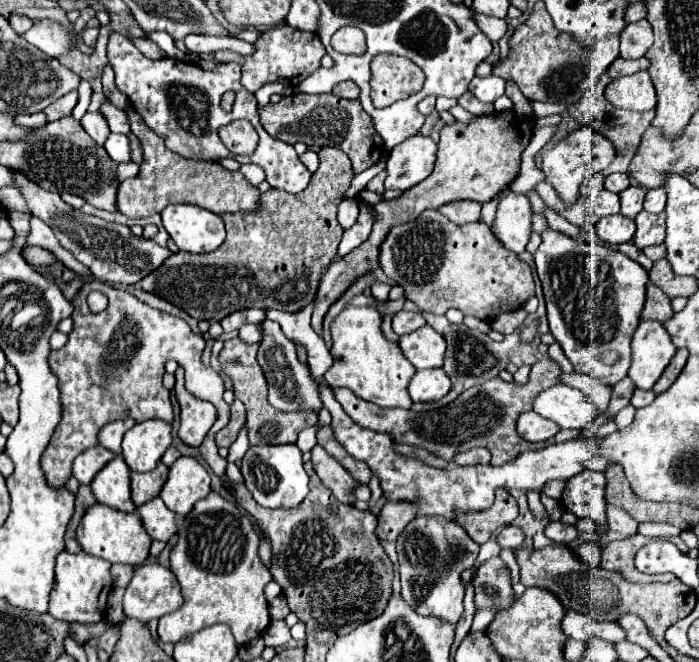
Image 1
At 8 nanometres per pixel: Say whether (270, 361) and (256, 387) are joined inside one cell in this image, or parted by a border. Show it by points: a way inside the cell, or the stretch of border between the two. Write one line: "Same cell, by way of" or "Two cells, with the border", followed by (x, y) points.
Two cells, with the border (258, 344), (257, 360), (263, 369), (263, 374), (268, 384), (268, 401), (270, 406), (283, 412), (313, 411), (318, 413)

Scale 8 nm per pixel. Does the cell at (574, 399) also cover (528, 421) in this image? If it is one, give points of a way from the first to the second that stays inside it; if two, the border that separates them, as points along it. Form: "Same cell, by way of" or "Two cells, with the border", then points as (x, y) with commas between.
Two cells, with the border (532, 411), (535, 411), (537, 414), (539, 414), (539, 416), (542, 416), (543, 418), (548, 418), (549, 420), (556, 422), (560, 427)

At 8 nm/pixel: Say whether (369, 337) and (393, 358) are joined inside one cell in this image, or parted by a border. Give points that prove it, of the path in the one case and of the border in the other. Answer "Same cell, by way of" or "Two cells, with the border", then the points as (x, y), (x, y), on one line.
Same cell, by way of (380, 351)

